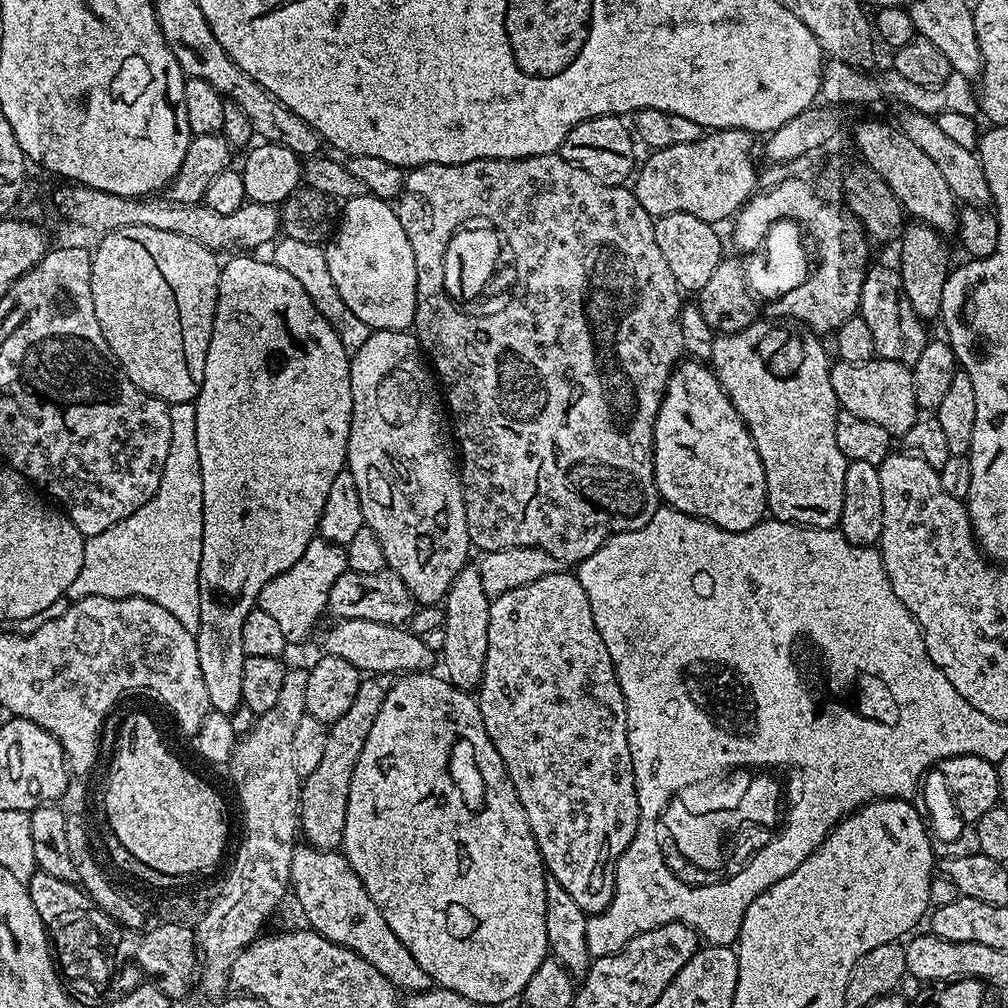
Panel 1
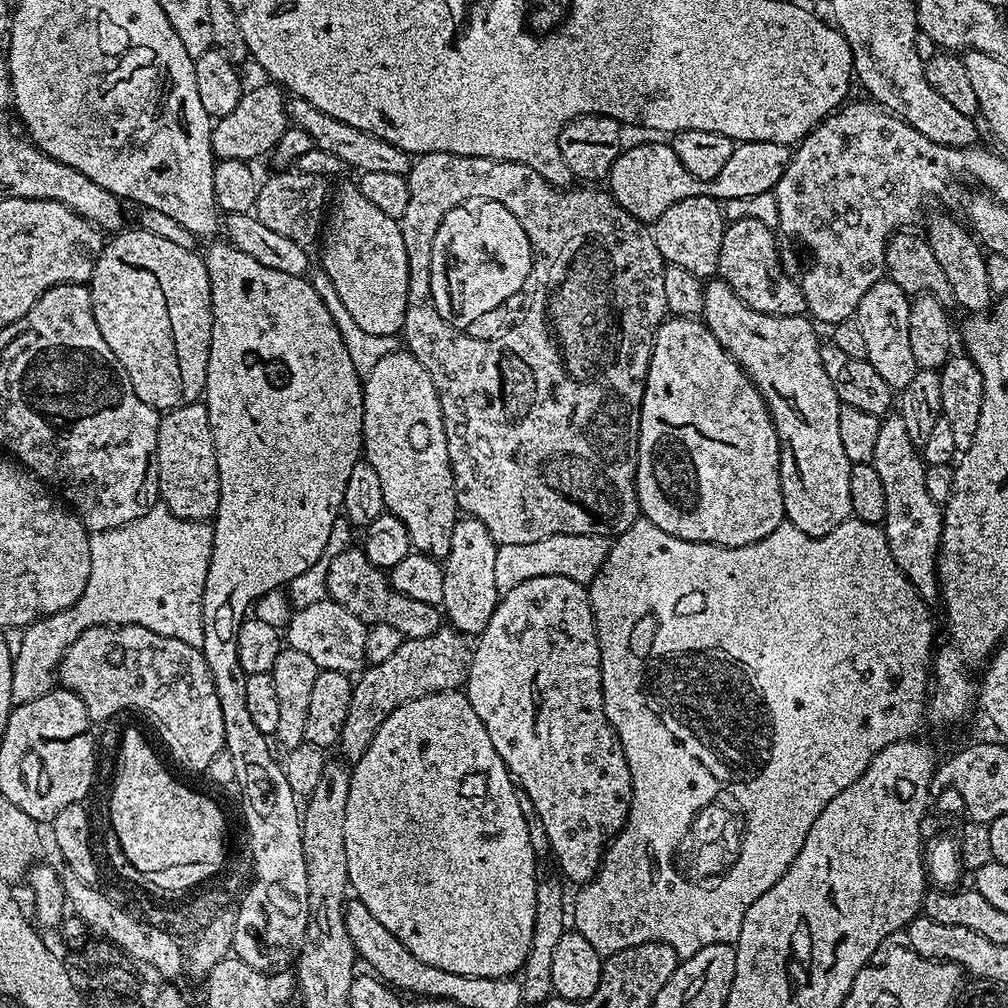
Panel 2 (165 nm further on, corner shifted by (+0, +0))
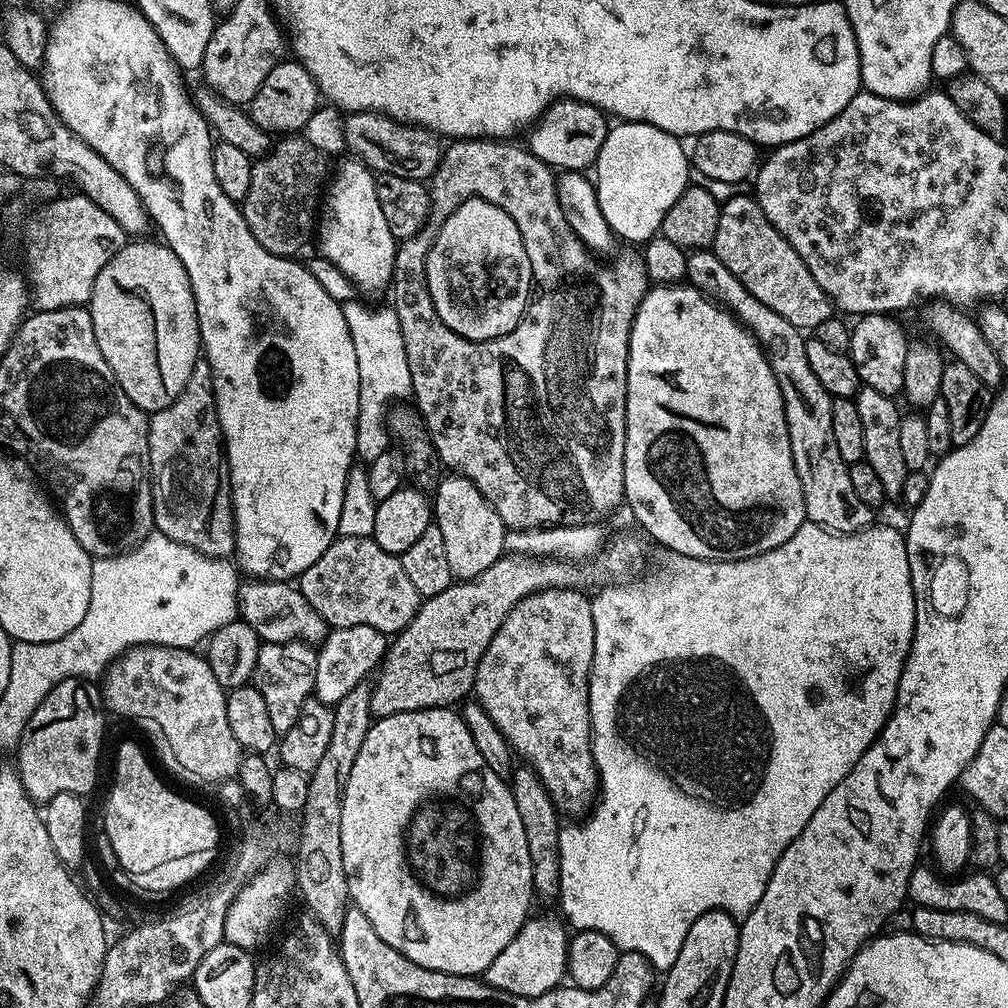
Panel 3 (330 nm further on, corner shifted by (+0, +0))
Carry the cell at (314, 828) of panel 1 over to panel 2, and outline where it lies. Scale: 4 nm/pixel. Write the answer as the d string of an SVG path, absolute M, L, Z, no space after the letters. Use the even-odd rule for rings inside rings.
M442 626L434 634L430 634L426 638L414 638L413 640L405 639L402 646L398 646L398 650L394 650L394 654L390 654L390 658L386 658L386 662L378 662L371 666L365 667L363 671L359 673L358 679L352 686L352 697L350 698L350 710L346 710L346 722L342 722L342 734L338 741L338 749L345 756L343 759L348 762L355 762L362 758L362 754L366 754L366 750L370 746L370 742L374 738L374 734L378 730L378 726L382 726L382 722L386 722L386 718L394 710L398 710L398 706L402 706L406 702L416 699L418 696L429 696L432 692L455 692L461 687L468 679L468 665L470 663L470 644L467 639L461 633L457 632L455 628L451 626Z

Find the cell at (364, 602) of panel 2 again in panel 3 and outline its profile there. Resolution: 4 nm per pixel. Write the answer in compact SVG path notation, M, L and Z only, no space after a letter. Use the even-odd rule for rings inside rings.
M344 536L333 540L331 546L298 577L300 593L322 614L331 629L349 628L350 626L374 626L374 630L385 634L395 634L404 629L405 626L418 614L422 603L422 597L418 590L414 590L410 578L406 578L406 570L402 570L402 562L395 552L382 550L378 542L364 536Z

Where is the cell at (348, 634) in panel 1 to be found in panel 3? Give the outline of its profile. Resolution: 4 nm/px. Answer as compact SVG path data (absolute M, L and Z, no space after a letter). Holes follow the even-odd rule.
M264 578L244 583L241 583L238 588L238 612L243 620L260 635L261 641L269 644L289 644L299 640L302 644L320 646L328 639L330 627L327 621L324 620L322 614L318 614L318 610L314 610L314 606L310 606L310 602L306 602L299 587L288 582L269 582Z

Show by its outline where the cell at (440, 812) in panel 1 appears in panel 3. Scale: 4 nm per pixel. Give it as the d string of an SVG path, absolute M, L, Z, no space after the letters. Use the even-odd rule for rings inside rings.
M451 707L423 708L413 712L390 714L389 716L379 717L372 727L368 729L366 742L362 742L362 750L358 750L358 758L354 758L354 766L350 766L347 776L344 778L344 797L342 798L342 866L348 879L348 894L351 903L358 910L362 910L362 914L366 914L370 926L376 931L378 938L382 938L382 942L386 942L386 946L401 952L407 958L409 964L417 964L435 972L444 972L448 976L476 978L488 969L490 962L494 962L494 958L498 958L498 954L502 954L502 950L506 950L506 946L510 946L512 939L520 933L520 928L524 925L525 920L529 919L530 912L528 912L528 907L531 906L532 900L534 901L532 867L530 866L530 849L526 847L526 830L522 822L522 814L518 814L518 806L516 805L516 792L504 785L507 784L505 777L494 774L494 770L490 770L490 766L486 766L486 758L482 758L482 754L470 734L470 730L466 726L463 715L459 711L452 711L456 710L453 710Z

